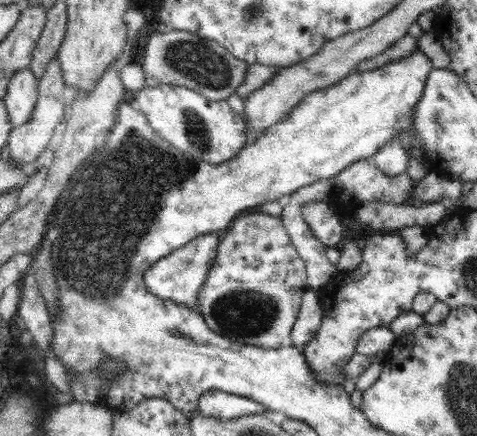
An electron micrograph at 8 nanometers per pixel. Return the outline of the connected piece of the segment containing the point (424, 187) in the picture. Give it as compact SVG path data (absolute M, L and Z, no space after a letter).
M429 171L422 181L414 187L412 204L439 203L442 197L460 199L460 182L448 174Z

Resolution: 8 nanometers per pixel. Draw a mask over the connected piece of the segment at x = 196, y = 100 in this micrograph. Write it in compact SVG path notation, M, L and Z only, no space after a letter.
M161 84L135 91L133 105L148 117L148 123L171 147L211 164L233 158L247 142L242 115L231 109L228 101L212 101L184 86Z

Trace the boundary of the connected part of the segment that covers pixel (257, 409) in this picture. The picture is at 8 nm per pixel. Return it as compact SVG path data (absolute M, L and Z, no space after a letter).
M218 389L203 392L197 406L197 413L221 420L233 420L240 416L266 414L268 410L258 401L238 396Z

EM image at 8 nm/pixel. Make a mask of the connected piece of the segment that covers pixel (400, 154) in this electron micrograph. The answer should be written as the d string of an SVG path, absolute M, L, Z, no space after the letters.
M398 138L391 139L385 144L370 158L370 161L373 164L376 164L376 167L387 176L396 177L406 173L408 161L410 158L410 153L403 148L401 141Z

